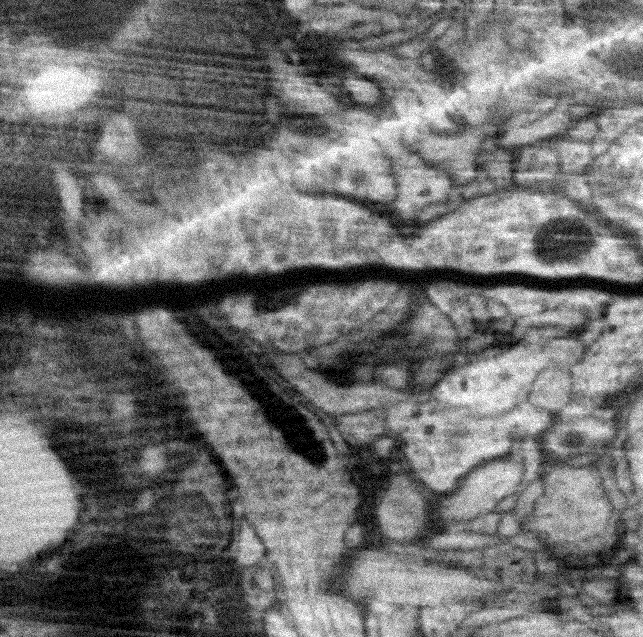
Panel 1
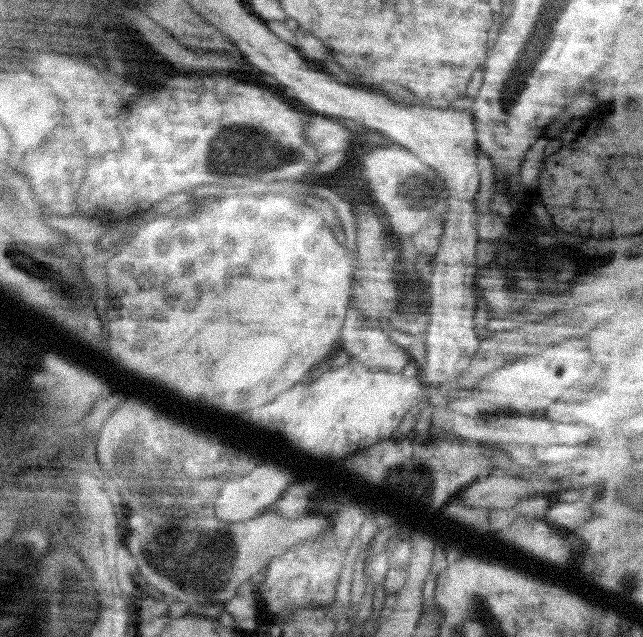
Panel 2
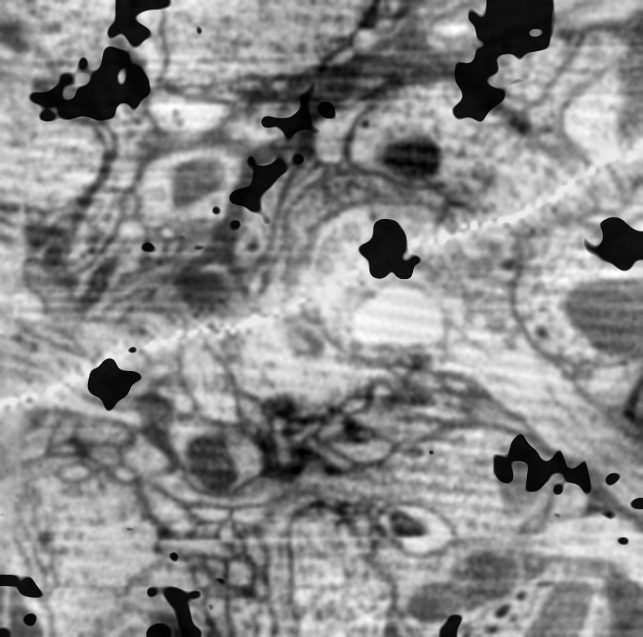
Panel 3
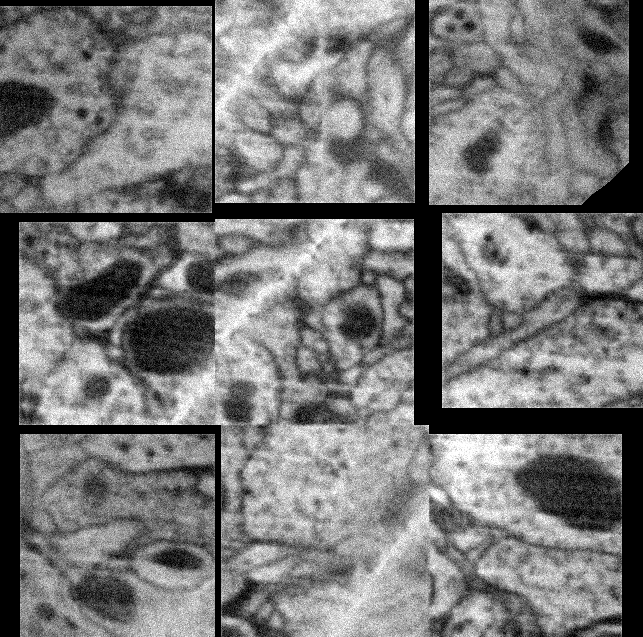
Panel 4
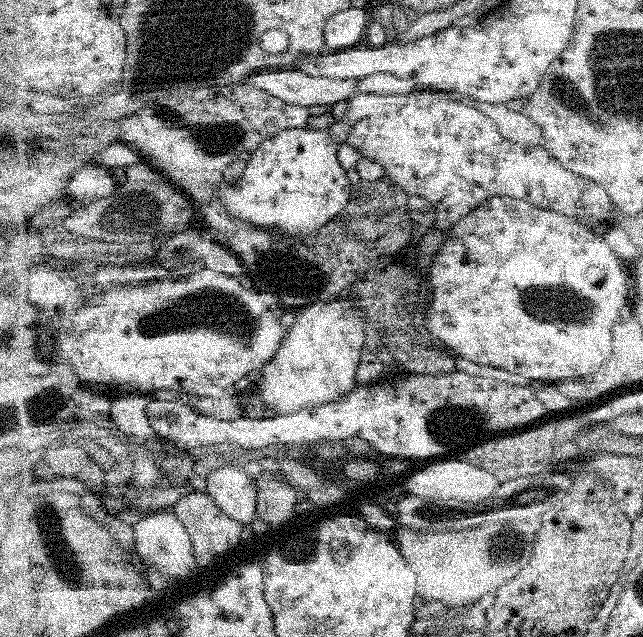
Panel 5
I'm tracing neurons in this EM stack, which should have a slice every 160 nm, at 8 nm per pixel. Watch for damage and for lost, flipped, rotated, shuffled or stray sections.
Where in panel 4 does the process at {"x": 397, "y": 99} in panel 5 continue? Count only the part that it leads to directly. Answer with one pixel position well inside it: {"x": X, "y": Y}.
{"x": 448, "y": 585}

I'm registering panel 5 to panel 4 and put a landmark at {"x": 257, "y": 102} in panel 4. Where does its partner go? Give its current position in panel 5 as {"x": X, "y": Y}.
{"x": 85, "y": 293}

